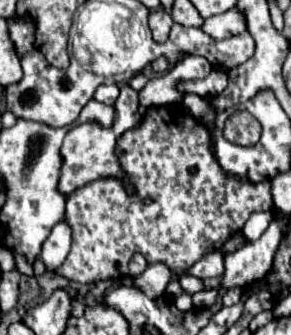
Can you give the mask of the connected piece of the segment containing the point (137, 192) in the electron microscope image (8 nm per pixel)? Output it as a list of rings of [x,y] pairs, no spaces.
[[[184,104],[150,106],[138,128],[126,130],[116,140],[116,156],[122,172],[132,184],[132,194],[126,192],[120,178],[102,178],[88,182],[66,198],[66,224],[72,230],[72,248],[64,264],[56,270],[76,284],[94,284],[108,278],[124,278],[132,254],[140,252],[148,264],[162,262],[174,276],[188,274],[188,268],[202,258],[202,254],[220,250],[222,244],[242,230],[252,212],[272,210],[270,182],[246,182],[238,176],[226,176],[210,152],[210,136],[202,122],[198,122]]]

